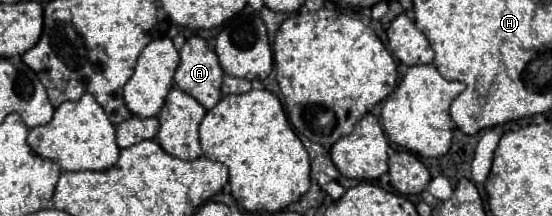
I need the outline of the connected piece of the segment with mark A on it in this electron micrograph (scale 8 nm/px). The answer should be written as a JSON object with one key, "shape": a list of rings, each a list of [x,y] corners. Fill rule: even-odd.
{"shape":[[[195,34],[186,39],[179,51],[180,63],[174,75],[174,83],[206,109],[212,109],[220,101],[220,85],[224,71],[216,53],[207,41]]]}

